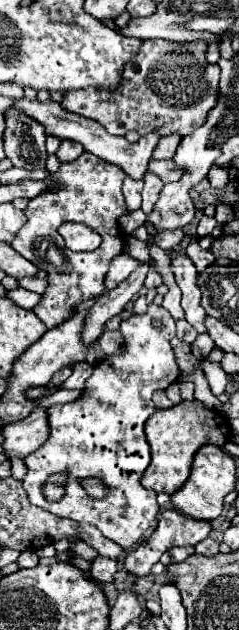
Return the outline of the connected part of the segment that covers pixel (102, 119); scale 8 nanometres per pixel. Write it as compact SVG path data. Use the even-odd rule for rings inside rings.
M143 40L135 58L131 58L123 66L123 82L119 82L119 88L115 88L115 92L103 92L103 88L83 88L75 92L65 92L61 104L63 108L67 108L67 112L97 120L107 132L117 136L125 136L129 130L135 130L141 136L145 136L147 132L157 132L161 138L169 134L179 134L183 138L191 134L195 128L203 126L209 108L213 108L215 100L219 98L219 66L209 64L205 60L205 54L207 44L201 40L195 42Z

